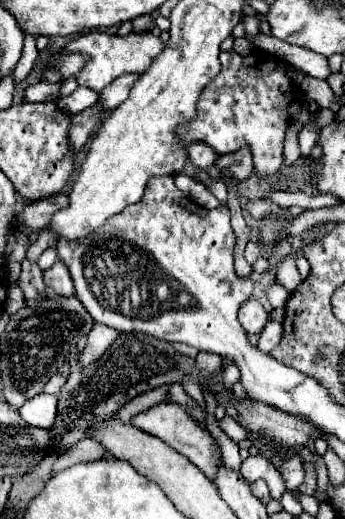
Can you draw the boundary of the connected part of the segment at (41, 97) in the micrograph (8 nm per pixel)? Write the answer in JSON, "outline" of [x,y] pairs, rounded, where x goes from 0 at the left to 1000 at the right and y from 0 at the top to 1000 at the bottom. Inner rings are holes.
{"outline":[[[116,156],[104,164],[87,164],[70,179],[70,195],[162,195],[174,187],[174,168],[180,160],[139,160],[139,156]]]}

